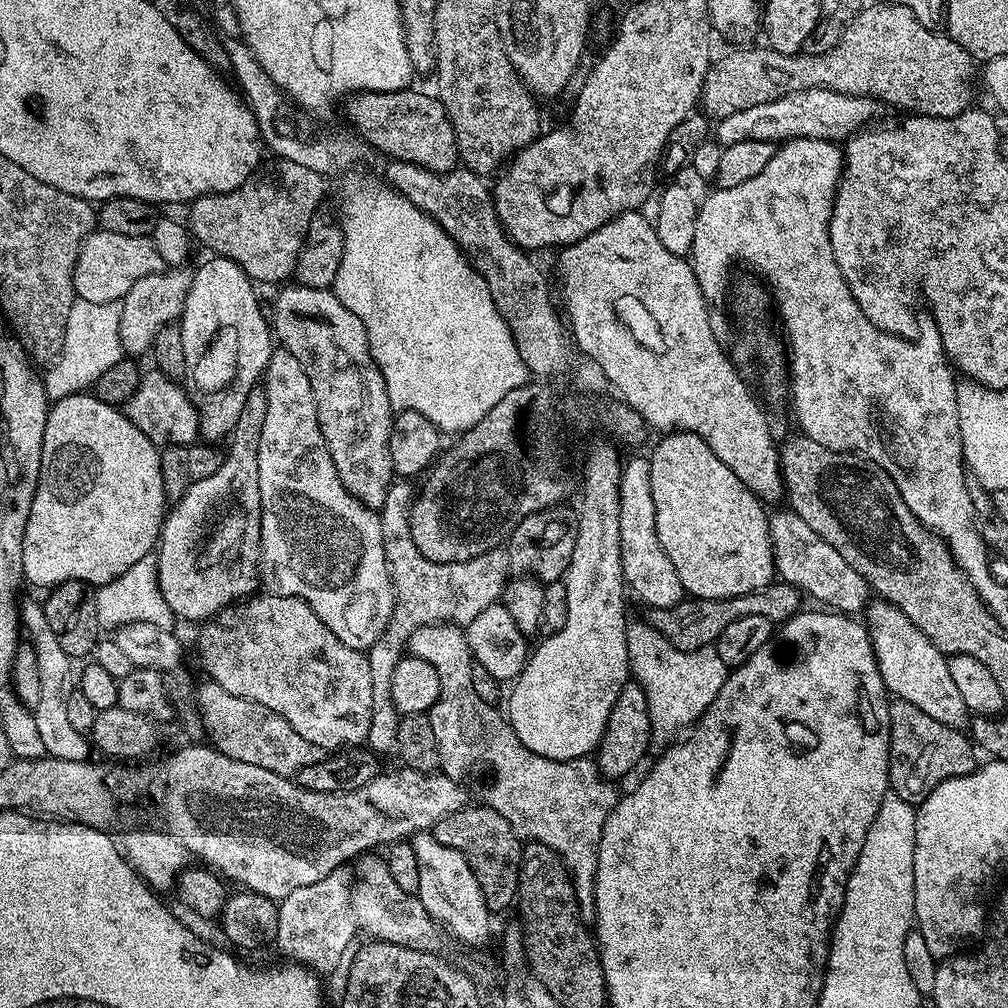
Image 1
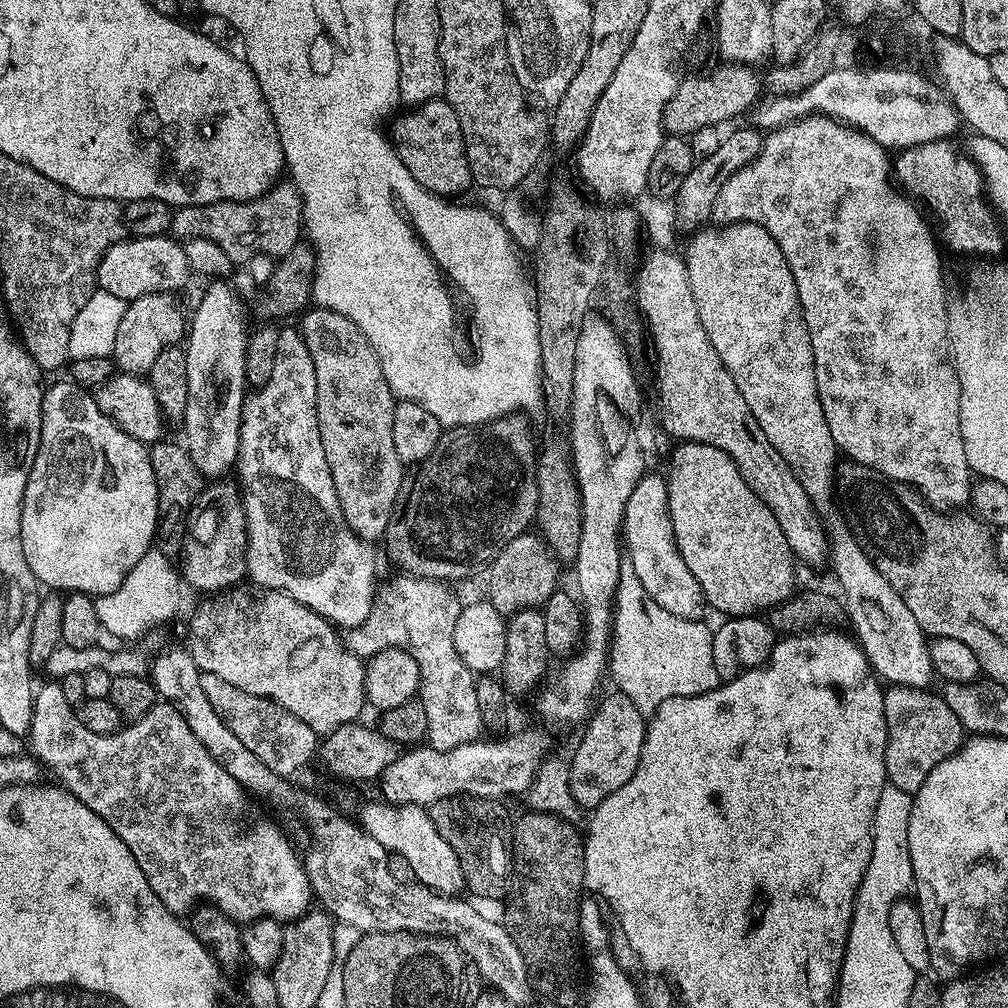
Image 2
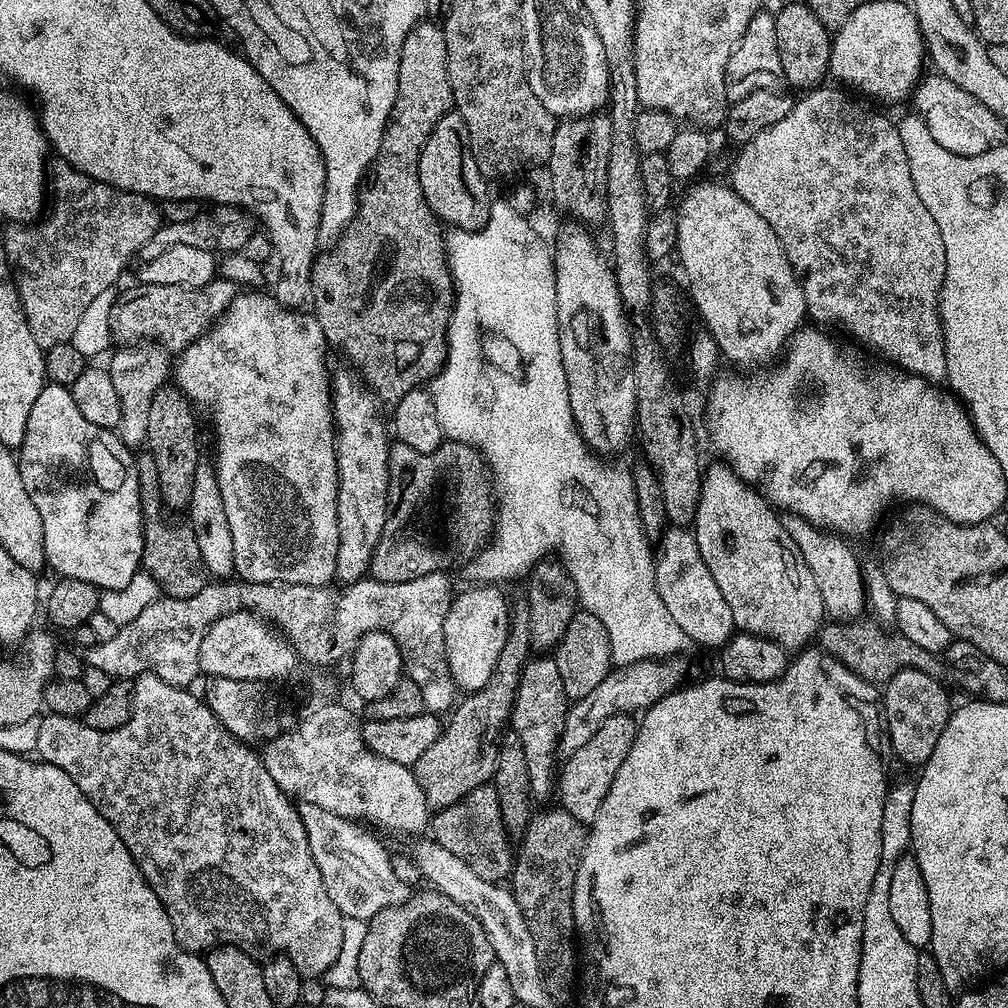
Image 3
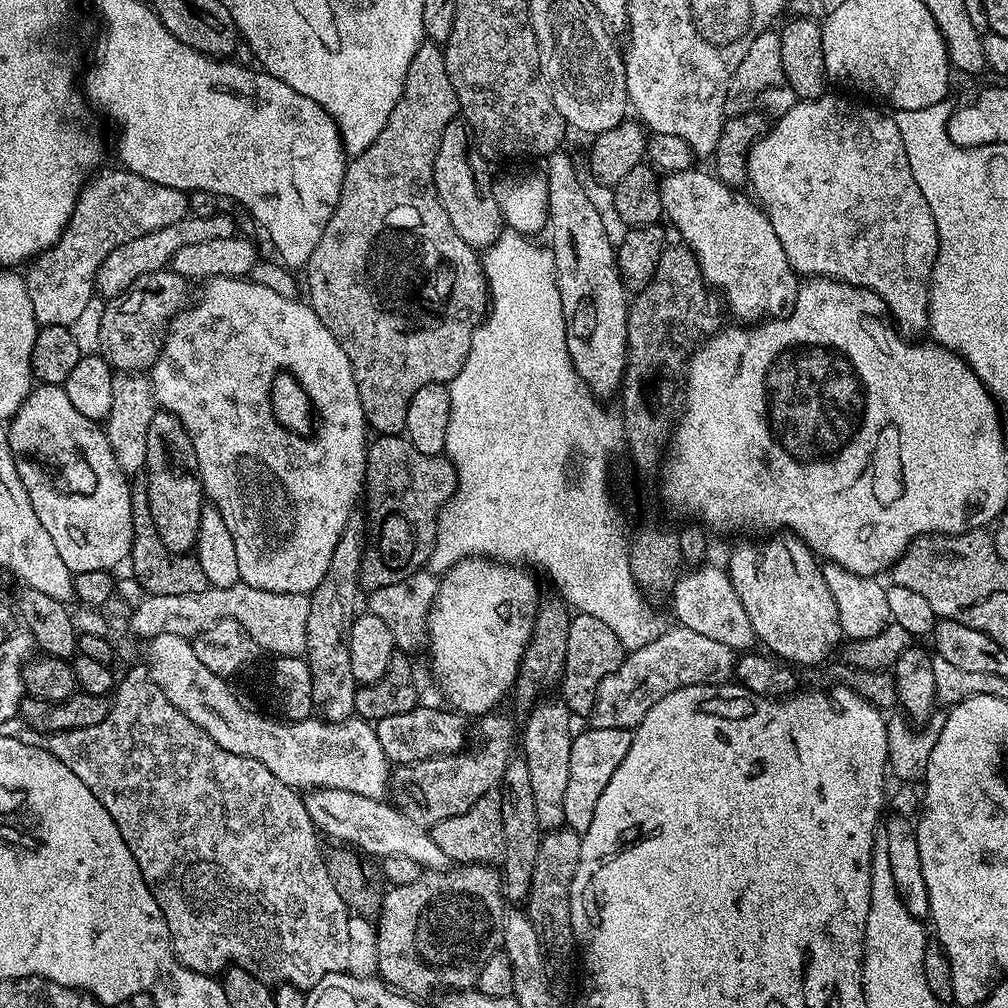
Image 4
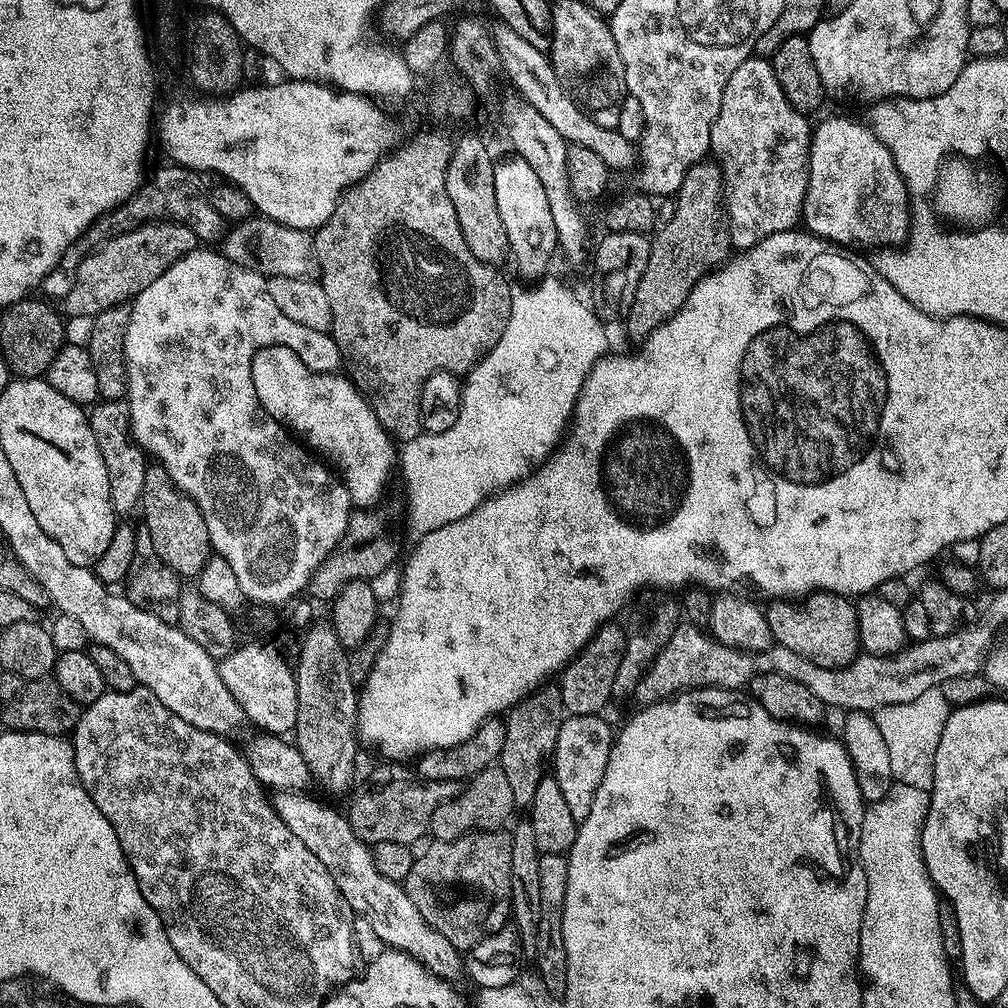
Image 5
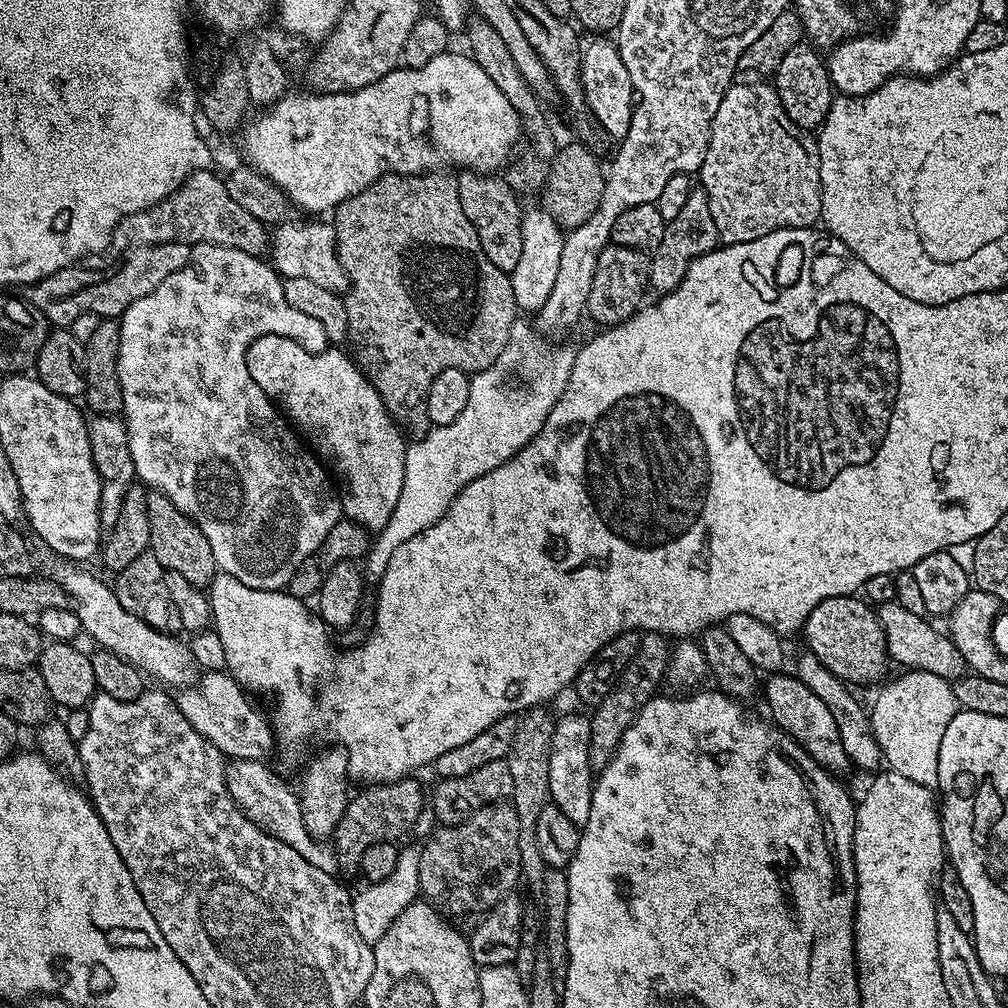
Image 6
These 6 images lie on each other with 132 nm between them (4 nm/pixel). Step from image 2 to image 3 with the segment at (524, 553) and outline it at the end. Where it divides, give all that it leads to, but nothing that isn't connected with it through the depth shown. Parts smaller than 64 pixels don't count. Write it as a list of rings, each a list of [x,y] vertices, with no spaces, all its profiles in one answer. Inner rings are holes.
[[[513,615],[508,625],[506,642],[502,642],[502,650],[494,662],[494,670],[486,682],[486,686],[469,691],[468,696],[459,701],[451,709],[440,736],[418,758],[414,771],[424,791],[429,809],[439,810],[458,802],[470,790],[489,783],[495,770],[498,736],[492,731],[509,723],[512,714],[512,703],[518,690],[520,672],[530,658],[534,645],[530,634],[530,622],[527,615]]]

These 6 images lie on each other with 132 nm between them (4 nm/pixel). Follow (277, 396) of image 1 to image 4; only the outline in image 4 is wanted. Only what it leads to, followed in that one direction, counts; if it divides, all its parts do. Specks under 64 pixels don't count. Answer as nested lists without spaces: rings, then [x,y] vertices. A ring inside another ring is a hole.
[[[213,276],[203,285],[204,293],[200,296],[200,301],[196,305],[185,307],[184,311],[177,312],[172,317],[166,328],[166,335],[163,337],[160,344],[160,356],[156,363],[150,369],[150,379],[152,381],[152,389],[156,395],[157,405],[163,411],[174,414],[178,418],[178,422],[182,422],[182,426],[186,430],[186,434],[190,438],[190,442],[194,442],[194,450],[198,458],[198,470],[200,471],[200,481],[204,483],[204,495],[218,510],[218,514],[222,514],[222,519],[226,522],[226,530],[230,530],[230,538],[234,538],[234,572],[243,583],[254,586],[258,590],[270,590],[271,592],[285,592],[286,594],[310,594],[318,586],[318,582],[322,582],[322,574],[326,574],[326,566],[330,566],[330,558],[334,554],[334,546],[338,546],[338,538],[342,534],[342,530],[346,526],[346,522],[352,515],[356,504],[356,498],[365,491],[366,477],[368,475],[368,445],[370,443],[370,432],[366,427],[364,419],[364,411],[362,410],[362,402],[358,398],[358,386],[354,382],[354,370],[350,358],[346,358],[346,350],[342,350],[342,346],[338,346],[338,342],[334,338],[334,334],[330,334],[330,330],[326,330],[326,326],[322,322],[322,318],[318,318],[318,314],[314,314],[311,304],[301,302],[299,299],[291,300],[290,298],[282,298],[282,294],[274,294],[274,290],[266,290],[266,286],[258,286],[251,278],[241,278],[238,276]],[[281,372],[289,372],[295,380],[301,384],[306,390],[309,400],[312,401],[313,409],[318,413],[318,432],[320,428],[320,440],[312,440],[308,436],[300,436],[297,432],[286,430],[274,418],[272,413],[272,383],[274,378],[280,375]]]

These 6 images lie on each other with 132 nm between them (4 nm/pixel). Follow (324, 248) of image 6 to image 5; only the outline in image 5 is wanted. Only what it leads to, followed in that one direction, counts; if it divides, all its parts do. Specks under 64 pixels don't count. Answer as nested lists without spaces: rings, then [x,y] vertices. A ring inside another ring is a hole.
[[[249,218],[233,223],[222,237],[222,251],[238,266],[259,272],[261,276],[308,276],[314,264],[314,240],[305,229],[291,228],[267,218]]]

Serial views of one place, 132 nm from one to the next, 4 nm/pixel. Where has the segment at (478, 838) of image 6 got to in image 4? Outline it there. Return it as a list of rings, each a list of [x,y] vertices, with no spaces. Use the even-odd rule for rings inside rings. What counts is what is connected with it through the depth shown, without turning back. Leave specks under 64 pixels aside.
[[[486,864],[424,870],[418,882],[410,882],[410,886],[389,887],[387,891],[380,904],[380,920],[375,921],[378,948],[376,971],[379,979],[388,987],[413,998],[425,998],[431,992],[439,993],[441,990],[475,989],[482,966],[495,952],[501,951],[504,942],[506,901],[501,873]]]

